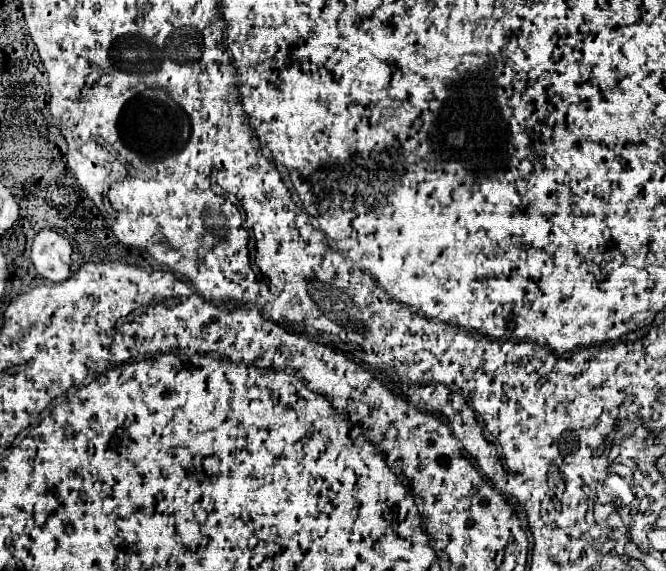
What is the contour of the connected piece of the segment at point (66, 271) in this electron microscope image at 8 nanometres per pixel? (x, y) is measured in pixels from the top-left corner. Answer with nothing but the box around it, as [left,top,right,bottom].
[31,229,71,283]

